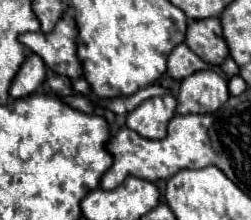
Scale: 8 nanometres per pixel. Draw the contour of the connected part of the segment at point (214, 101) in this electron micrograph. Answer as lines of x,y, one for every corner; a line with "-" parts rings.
214,69
198,71
186,77
178,91
176,113
214,113
228,101
228,83

